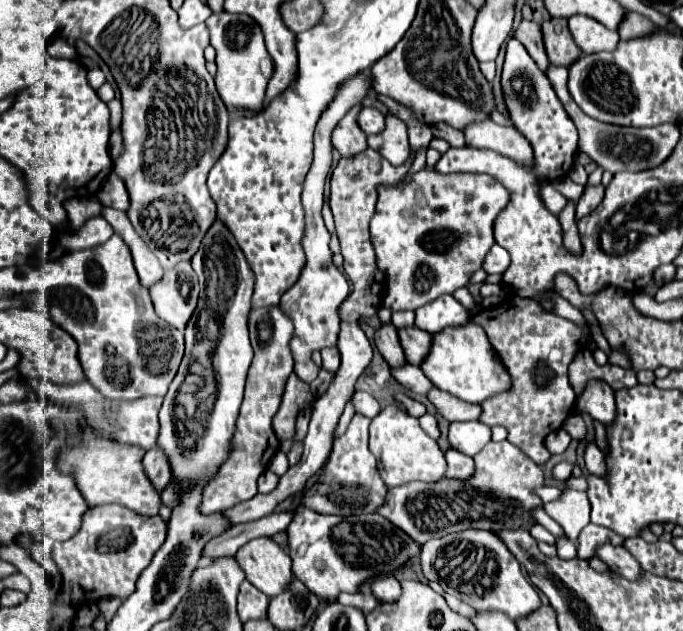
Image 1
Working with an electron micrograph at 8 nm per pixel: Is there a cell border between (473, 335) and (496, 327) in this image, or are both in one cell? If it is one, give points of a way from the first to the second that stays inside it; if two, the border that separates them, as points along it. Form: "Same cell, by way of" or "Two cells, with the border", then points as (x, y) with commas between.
Two cells, with the border (470, 321), (481, 326), (486, 331), (492, 348), (502, 359), (512, 379), (512, 389), (509, 392), (494, 396), (481, 405)

